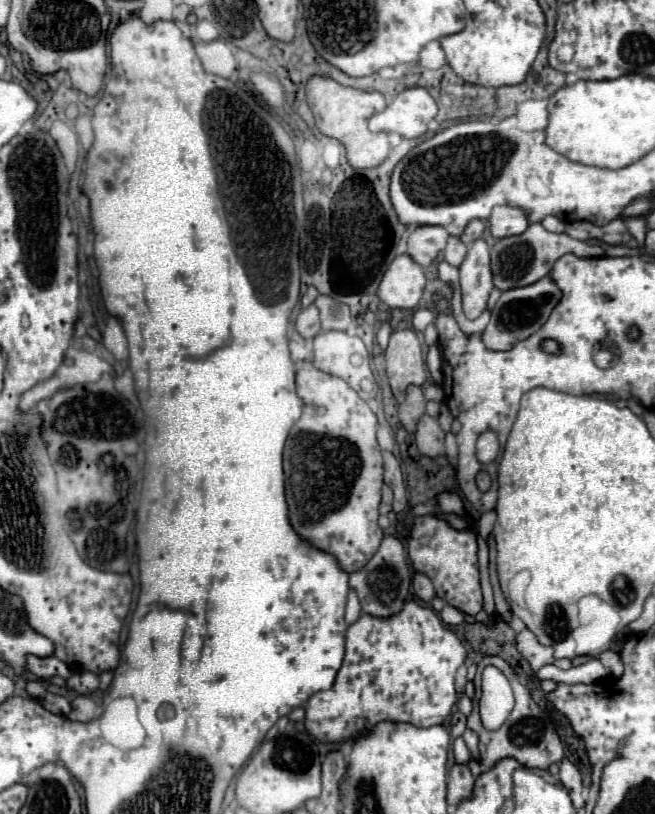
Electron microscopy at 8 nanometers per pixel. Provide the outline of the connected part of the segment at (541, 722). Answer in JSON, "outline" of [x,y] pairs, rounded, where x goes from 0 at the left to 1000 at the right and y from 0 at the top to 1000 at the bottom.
{"outline":[[[740,806],[731,816],[728,816],[728,830],[725,830],[725,843],[731,843],[731,835],[734,835],[734,823],[740,818],[759,818],[777,835],[777,840],[783,843],[783,850],[786,850],[786,865],[789,870],[783,870],[783,875],[777,877],[774,887],[762,894],[762,897],[740,897],[734,885],[731,885],[731,877],[722,877],[713,882],[713,894],[719,894],[728,904],[731,904],[731,926],[734,926],[734,941],[737,943],[750,943],[759,934],[765,931],[786,931],[792,939],[805,941],[805,943],[826,943],[826,946],[835,946],[844,936],[853,936],[860,931],[860,916],[856,916],[856,909],[838,885],[838,880],[817,865],[817,860],[811,857],[808,848],[789,835],[786,826],[780,823],[780,818],[762,808],[762,806]]]}

